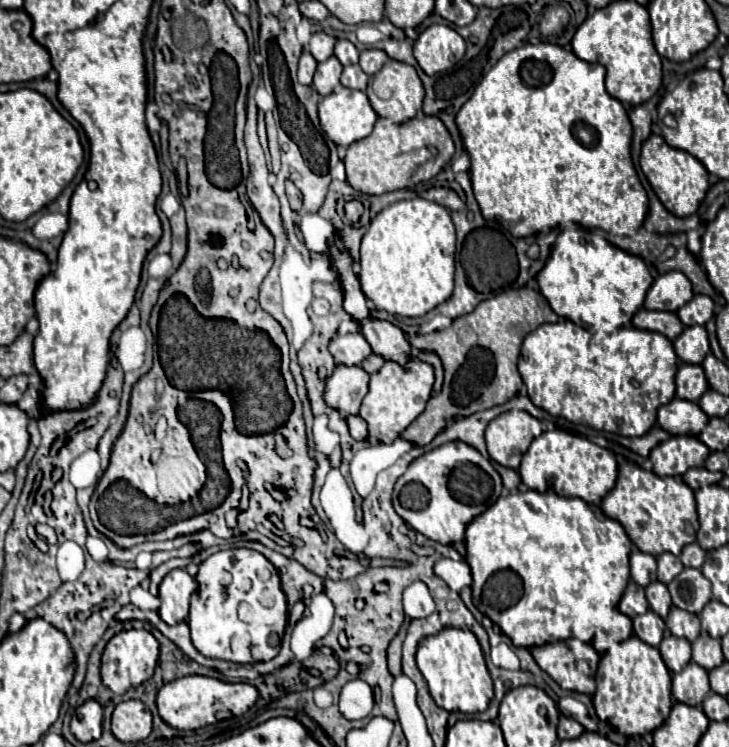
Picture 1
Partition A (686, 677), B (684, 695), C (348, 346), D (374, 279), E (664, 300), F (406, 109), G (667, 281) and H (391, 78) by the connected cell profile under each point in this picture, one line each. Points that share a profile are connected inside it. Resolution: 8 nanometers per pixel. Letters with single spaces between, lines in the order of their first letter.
A B
C
D
E G
F H

